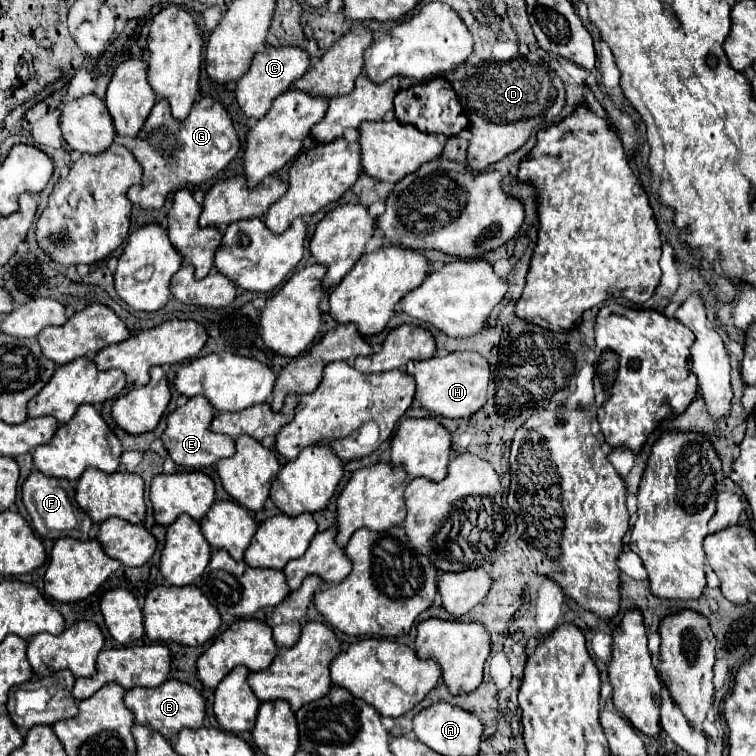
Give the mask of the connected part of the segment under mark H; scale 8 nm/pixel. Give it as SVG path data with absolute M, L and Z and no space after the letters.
M451 352L443 358L409 362L407 374L415 378L415 400L423 410L441 418L467 418L485 404L489 362L477 352Z

